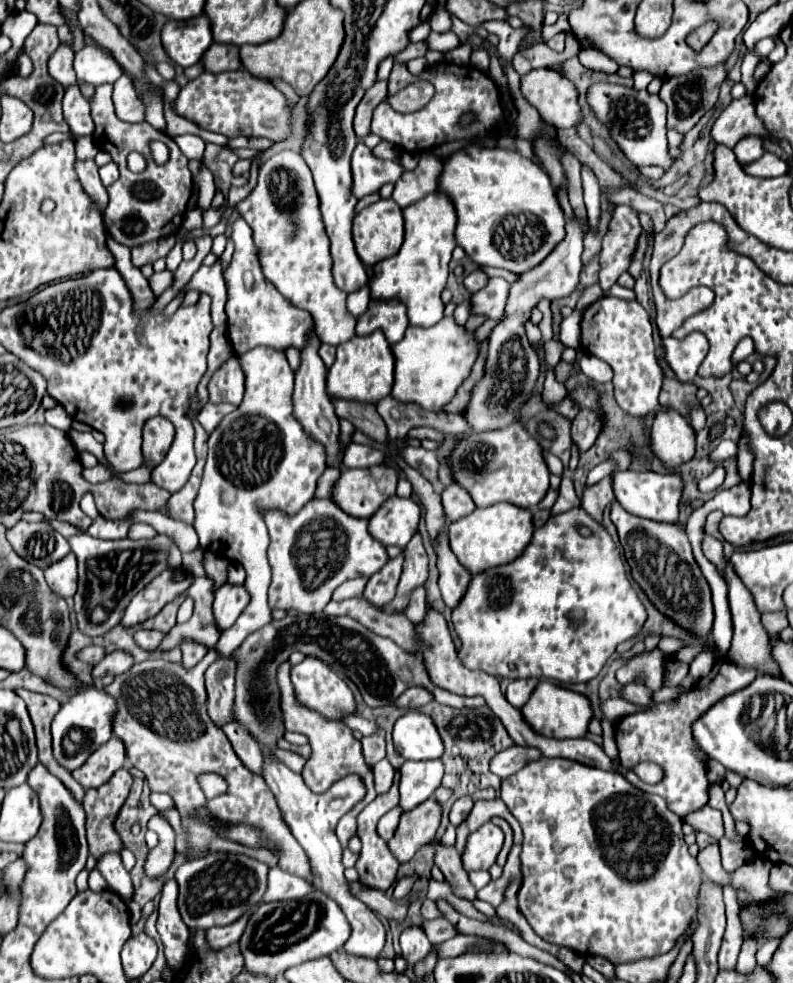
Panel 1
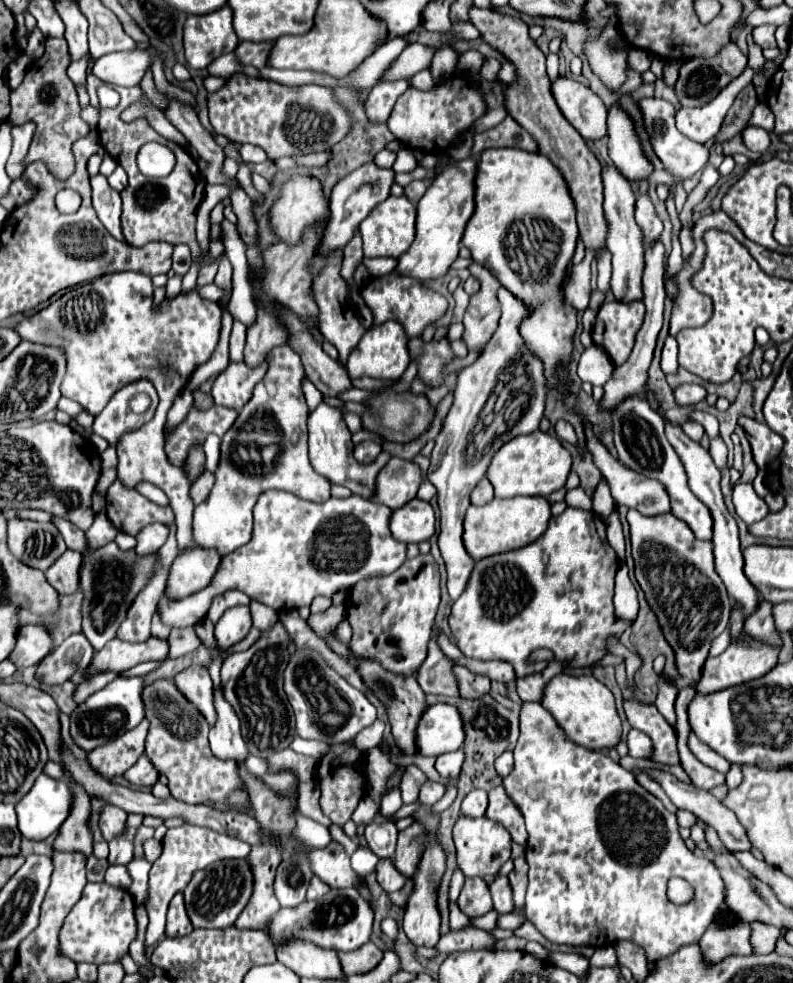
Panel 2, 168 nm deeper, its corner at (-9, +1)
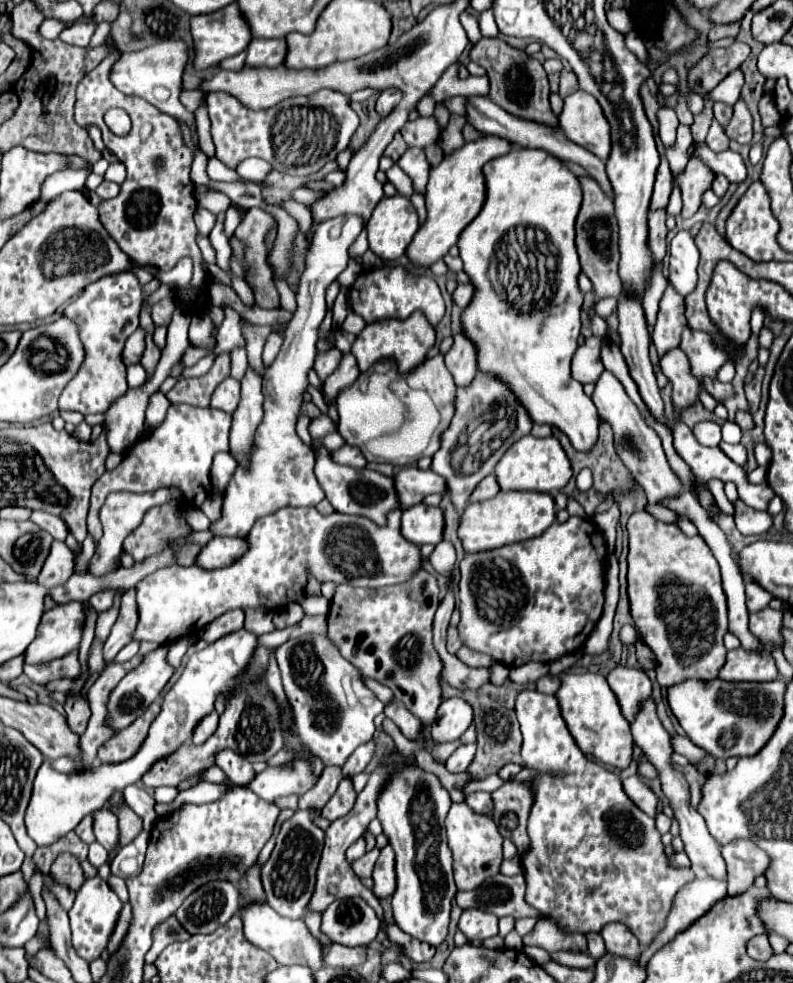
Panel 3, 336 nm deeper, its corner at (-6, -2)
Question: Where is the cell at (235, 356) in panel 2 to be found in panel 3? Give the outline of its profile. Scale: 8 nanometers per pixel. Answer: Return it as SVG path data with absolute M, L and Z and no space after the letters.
M234 349L234 351L232 351L232 377L238 379L238 381L242 381L246 369L248 369L246 351L242 351L242 349Z

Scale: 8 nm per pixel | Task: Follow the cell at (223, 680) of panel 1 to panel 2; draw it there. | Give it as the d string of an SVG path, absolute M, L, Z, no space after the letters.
M221 684L213 690L213 700L217 706L217 724L209 732L211 750L221 760L245 760L249 756L245 742L241 738L241 722L233 712L233 706L225 700Z

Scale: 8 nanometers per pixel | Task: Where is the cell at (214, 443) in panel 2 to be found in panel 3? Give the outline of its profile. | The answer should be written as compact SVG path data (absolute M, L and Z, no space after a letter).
M218 453L218 455L214 457L212 473L210 473L214 493L224 493L224 489L226 489L226 485L230 483L236 467L238 467L238 463L236 463L236 459L234 459L230 453Z

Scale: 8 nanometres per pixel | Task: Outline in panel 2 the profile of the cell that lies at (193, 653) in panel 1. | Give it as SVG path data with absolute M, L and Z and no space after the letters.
M191 664L183 672L175 676L175 684L179 690L191 700L201 714L209 720L209 724L215 724L215 708L213 708L213 682L209 678L209 672L201 664Z

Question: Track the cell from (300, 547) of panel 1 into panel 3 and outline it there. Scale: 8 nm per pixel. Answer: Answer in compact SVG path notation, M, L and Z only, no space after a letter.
M284 507L264 515L246 537L248 551L230 567L204 571L198 565L172 565L146 575L136 587L138 625L132 639L168 645L184 635L198 635L202 627L230 609L282 609L302 599L308 571L318 581L360 581L360 587L368 589L406 583L414 571L422 569L422 555L418 545L402 537L400 517L402 511L392 511L388 523L378 527L364 517L318 515L314 507Z

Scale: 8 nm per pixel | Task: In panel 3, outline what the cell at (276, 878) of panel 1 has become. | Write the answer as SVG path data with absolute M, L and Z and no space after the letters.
M296 809L294 815L280 825L276 847L270 859L262 865L262 887L266 893L266 901L274 911L278 911L278 915L288 919L304 917L306 905L316 885L316 869L322 855L322 843L324 831L312 823L312 815L308 811Z

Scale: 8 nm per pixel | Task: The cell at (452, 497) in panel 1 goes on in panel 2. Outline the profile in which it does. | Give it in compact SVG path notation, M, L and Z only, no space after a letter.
M483 478L481 484L477 484L477 488L471 492L471 504L473 506L483 506L489 500L493 500L493 486L489 484L487 478Z

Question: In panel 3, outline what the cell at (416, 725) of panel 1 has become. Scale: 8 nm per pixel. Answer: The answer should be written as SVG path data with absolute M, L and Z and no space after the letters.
M462 697L442 701L438 719L432 725L432 737L436 743L458 739L472 723L472 707Z

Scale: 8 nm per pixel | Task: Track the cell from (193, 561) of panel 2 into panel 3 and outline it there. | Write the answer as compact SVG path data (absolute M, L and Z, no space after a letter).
M214 537L198 555L196 565L204 569L220 569L234 563L246 553L246 541L238 537Z

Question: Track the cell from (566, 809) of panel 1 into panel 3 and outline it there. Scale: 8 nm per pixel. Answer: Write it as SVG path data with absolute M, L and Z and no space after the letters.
M524 689L518 693L516 697L516 715L518 715L518 721L520 721L520 729L522 729L522 735L524 735L524 743L522 743L522 759L526 763L526 767L532 767L532 769L540 769L540 771L564 771L566 775L564 777L550 777L550 775L544 775L540 779L534 779L532 781L532 787L536 791L536 801L532 805L532 813L530 813L530 819L528 819L528 835L530 835L530 849L522 855L522 865L524 865L524 871L526 871L526 883L528 883L528 889L526 889L526 903L532 905L534 909L540 911L540 917L544 919L554 919L564 931L568 933L598 933L606 923L612 923L612 921L620 921L624 923L640 941L642 947L648 947L656 935L664 928L666 923L666 917L668 917L670 907L675 894L680 887L684 887L688 881L694 879L694 873L692 869L672 869L668 865L668 857L664 853L664 845L660 843L660 833L656 831L654 827L654 819L648 817L646 813L642 813L624 793L622 789L622 781L616 773L600 767L598 763L592 763L586 759L586 755L578 749L576 741L572 739L570 731L566 729L566 723L560 715L560 705L558 705L558 699L554 695L542 695L540 691L536 689Z

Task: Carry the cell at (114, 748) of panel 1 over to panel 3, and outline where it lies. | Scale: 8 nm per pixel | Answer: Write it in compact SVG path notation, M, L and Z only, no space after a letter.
M154 701L146 709L146 713L142 713L130 727L118 731L110 741L106 741L100 747L98 759L102 763L120 763L130 759L142 745L142 739L146 739L146 731L150 729L150 723L156 719L158 713L160 713L160 703Z

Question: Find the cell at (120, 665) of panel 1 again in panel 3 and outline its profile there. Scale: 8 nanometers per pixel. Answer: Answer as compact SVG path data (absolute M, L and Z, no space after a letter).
M78 695L78 697L68 697L66 705L64 705L64 711L66 711L66 721L68 721L68 727L76 733L76 735L82 735L82 731L86 731L86 723L90 719L90 707L88 707L88 701Z

